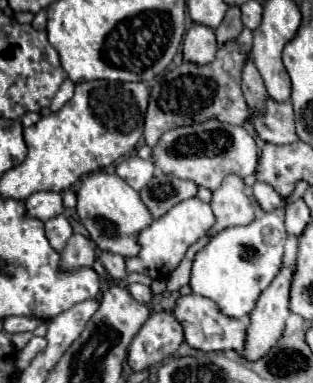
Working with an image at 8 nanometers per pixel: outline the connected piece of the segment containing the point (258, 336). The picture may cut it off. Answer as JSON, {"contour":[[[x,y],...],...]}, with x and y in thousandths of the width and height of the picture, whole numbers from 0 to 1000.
{"contour":[[[939,695],[901,700],[875,736],[824,778],[824,799],[799,820],[799,846],[786,862],[786,898],[773,930],[799,945],[843,935],[863,909],[888,893],[907,862],[907,841],[927,825],[927,726]]]}

